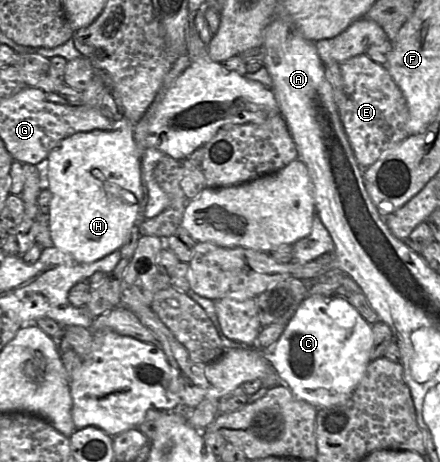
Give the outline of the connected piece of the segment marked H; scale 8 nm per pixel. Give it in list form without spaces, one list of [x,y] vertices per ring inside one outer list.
[[[127,117],[108,131],[78,132],[63,139],[47,156],[46,187],[51,193],[47,224],[53,246],[80,263],[89,263],[119,250],[130,229],[143,216],[144,186],[140,150],[134,139],[134,122]]]

